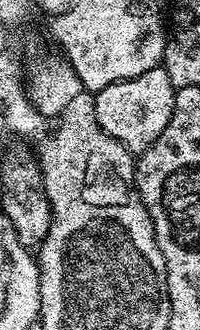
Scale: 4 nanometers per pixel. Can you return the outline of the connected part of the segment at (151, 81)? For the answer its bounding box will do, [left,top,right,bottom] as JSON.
[93,66,175,154]

